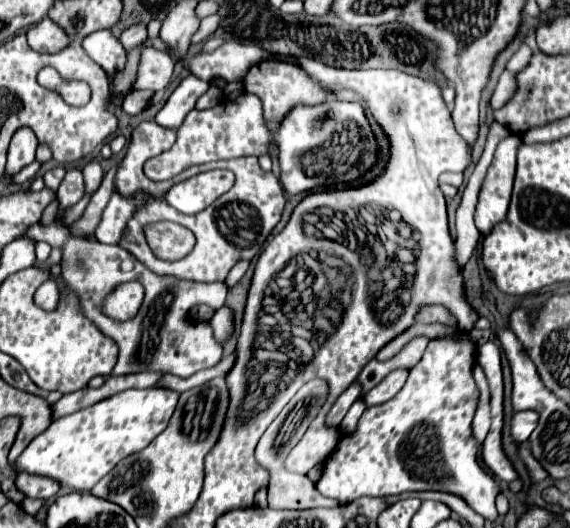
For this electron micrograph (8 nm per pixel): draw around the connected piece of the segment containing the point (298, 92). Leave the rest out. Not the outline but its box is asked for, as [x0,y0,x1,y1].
[244,61,328,131]

